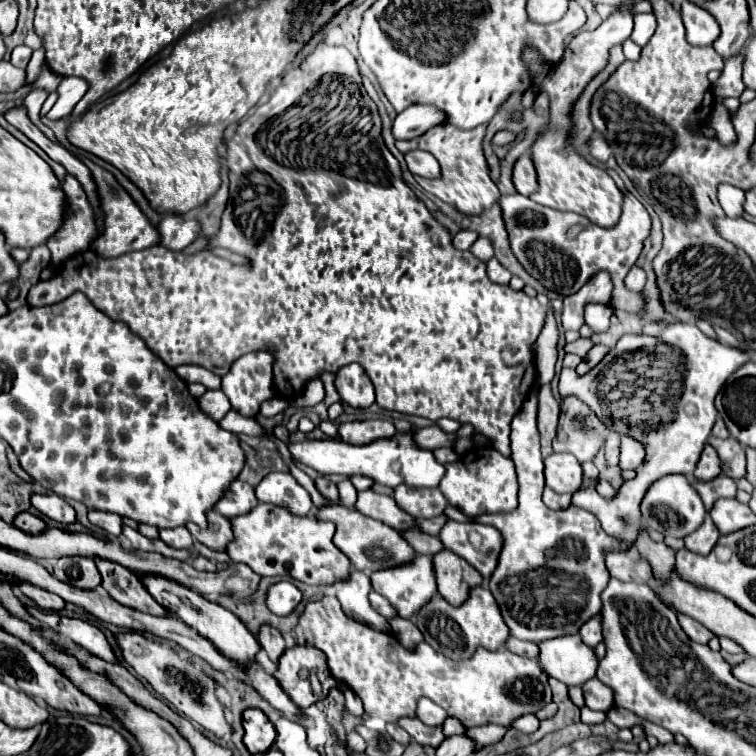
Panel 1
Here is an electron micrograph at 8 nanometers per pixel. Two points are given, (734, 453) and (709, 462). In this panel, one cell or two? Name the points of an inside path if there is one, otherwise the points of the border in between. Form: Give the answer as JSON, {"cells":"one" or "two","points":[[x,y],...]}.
{"cells":"two","points":[[707,443],[710,444],[710,446],[714,447],[714,450],[716,450],[718,456],[720,457],[721,473]]}

